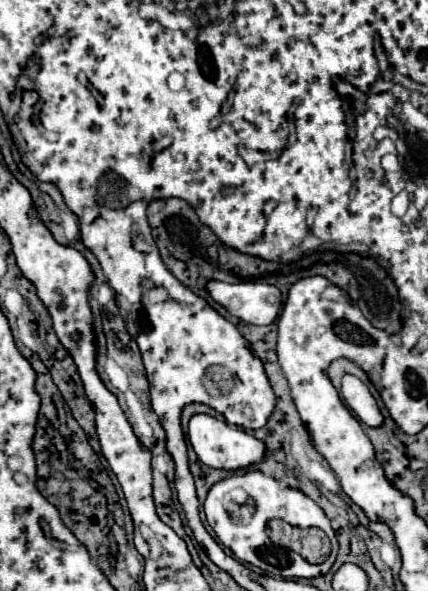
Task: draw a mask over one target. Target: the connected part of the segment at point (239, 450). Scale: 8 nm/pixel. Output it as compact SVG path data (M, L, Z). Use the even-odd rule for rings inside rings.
M207 414L191 416L187 436L189 436L189 442L195 450L195 454L199 456L199 460L211 468L237 470L243 466L251 466L251 464L259 462L263 458L263 452L265 452L265 444L261 440L257 440L255 436L247 434L241 428L231 428L225 422L213 418L213 416L207 416Z

